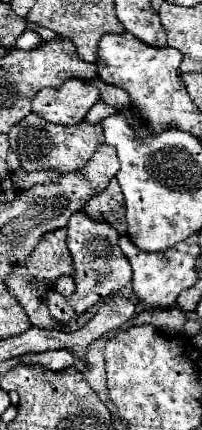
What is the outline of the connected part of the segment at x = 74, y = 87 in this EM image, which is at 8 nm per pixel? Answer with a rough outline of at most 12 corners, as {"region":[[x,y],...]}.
{"region":[[81,80],[45,88],[33,112],[53,124],[79,124],[101,90]]}

